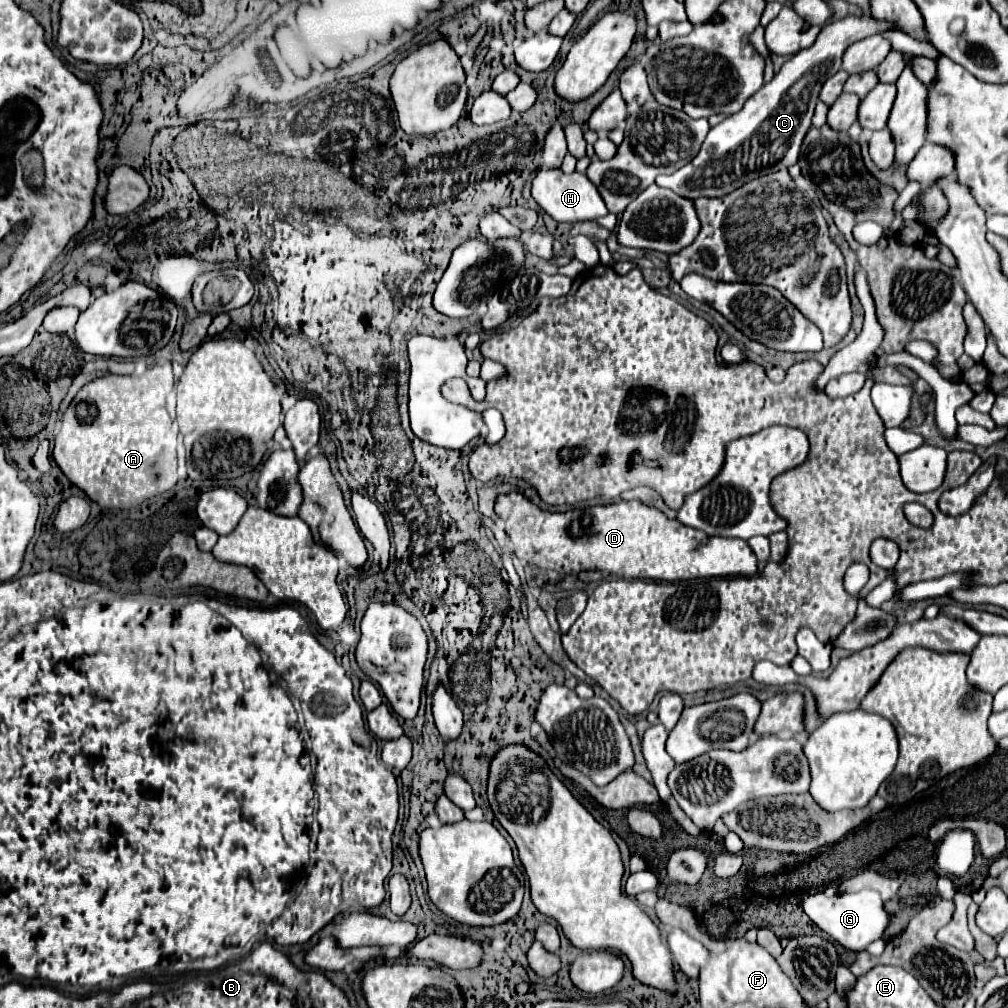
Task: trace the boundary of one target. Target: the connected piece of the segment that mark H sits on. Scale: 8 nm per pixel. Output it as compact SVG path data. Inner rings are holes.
M561 169L555 171L539 171L533 179L531 195L537 201L537 205L547 211L555 221L559 223L577 223L577 221L595 221L603 215L607 215L607 207L597 191L597 187L585 177L585 173L569 173L565 175Z

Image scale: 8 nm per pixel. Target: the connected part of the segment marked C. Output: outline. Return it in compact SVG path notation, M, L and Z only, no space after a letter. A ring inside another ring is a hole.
M865 15L825 23L815 43L785 61L779 73L767 85L763 85L739 113L729 115L723 123L711 127L701 151L691 163L687 163L673 175L661 175L655 183L687 199L723 197L757 177L771 175L779 169L789 169L791 165L795 165L801 155L803 139L811 127L817 95L825 79L839 71L843 51L851 43L881 33L885 29L895 27L891 27L891 23L883 23ZM749 159L783 159L783 163L749 163Z

